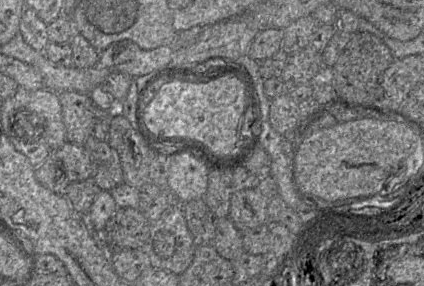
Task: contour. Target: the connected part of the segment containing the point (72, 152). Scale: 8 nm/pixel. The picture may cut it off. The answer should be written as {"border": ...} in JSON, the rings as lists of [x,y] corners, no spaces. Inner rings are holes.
{"border":[[[66,142],[61,148],[53,150],[51,157],[62,163],[70,182],[93,179],[94,161],[84,145]]]}

